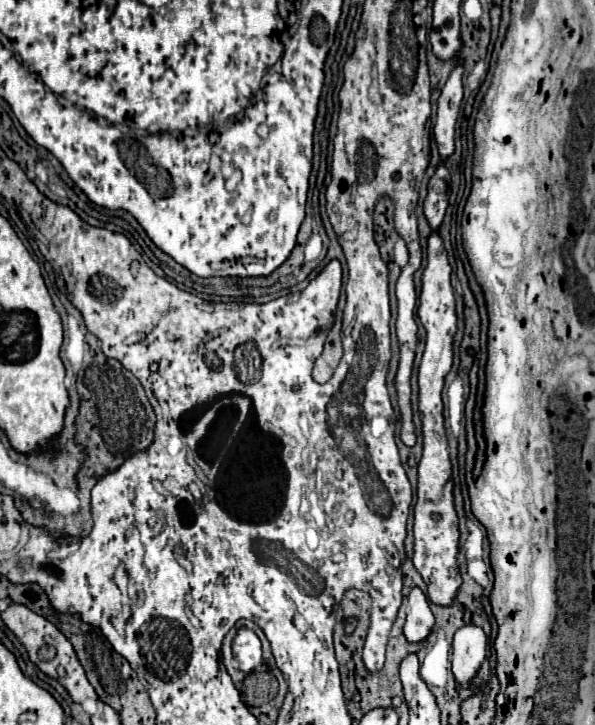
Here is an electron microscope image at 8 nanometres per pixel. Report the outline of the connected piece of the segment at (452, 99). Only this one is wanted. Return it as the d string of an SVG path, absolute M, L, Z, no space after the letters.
M460 61L438 99L438 111L436 111L436 125L434 125L434 139L438 143L438 151L442 157L450 157L454 153L454 133L456 133L456 119L460 113L462 97L464 97L464 63Z

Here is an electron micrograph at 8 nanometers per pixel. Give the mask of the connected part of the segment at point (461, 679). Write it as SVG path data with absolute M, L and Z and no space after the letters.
M465 625L456 631L452 650L452 673L456 683L471 687L488 657L488 635L482 627Z

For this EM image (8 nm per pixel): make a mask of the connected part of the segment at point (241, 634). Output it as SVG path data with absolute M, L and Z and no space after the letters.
M240 629L234 643L234 657L240 661L240 669L244 673L250 673L252 669L256 669L262 663L262 649L260 649L260 639L248 631L248 629Z

